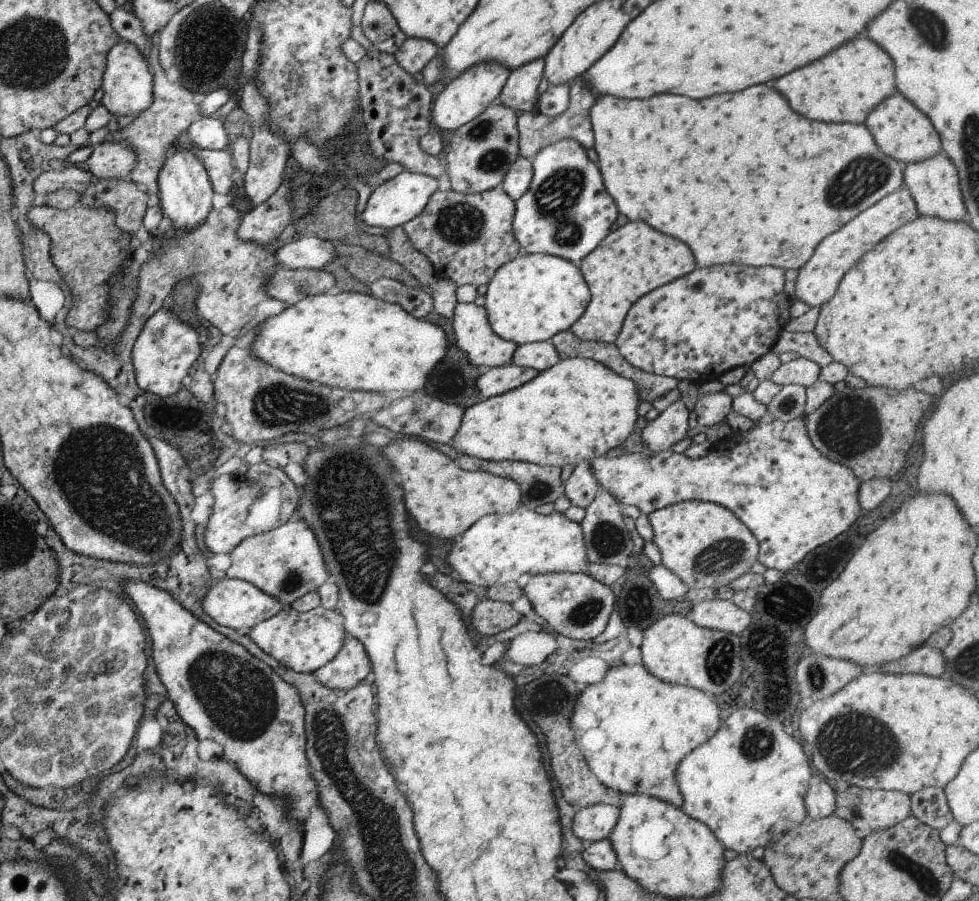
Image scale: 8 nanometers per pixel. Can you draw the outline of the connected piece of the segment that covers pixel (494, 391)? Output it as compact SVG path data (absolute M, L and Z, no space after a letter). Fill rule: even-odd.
M513 363L500 367L490 367L481 370L475 386L479 390L479 398L494 397L516 389L532 378L539 371L532 368L523 368Z

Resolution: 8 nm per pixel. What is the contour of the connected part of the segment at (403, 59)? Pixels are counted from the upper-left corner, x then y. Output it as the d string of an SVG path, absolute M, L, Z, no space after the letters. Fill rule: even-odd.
M407 37L393 54L397 64L410 75L421 72L429 60L438 54L438 46L425 39Z

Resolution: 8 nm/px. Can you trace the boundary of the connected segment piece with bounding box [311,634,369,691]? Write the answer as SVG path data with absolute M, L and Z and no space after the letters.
M346 634L338 654L324 667L319 667L311 674L329 690L346 691L363 681L367 672L369 660L363 645Z

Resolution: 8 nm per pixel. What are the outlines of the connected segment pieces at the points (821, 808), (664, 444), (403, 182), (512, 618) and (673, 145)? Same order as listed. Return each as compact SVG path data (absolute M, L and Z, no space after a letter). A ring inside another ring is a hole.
M814 773L809 782L809 788L803 796L803 806L807 820L818 820L830 817L835 810L835 792L819 774Z
M675 401L661 411L655 420L649 421L641 432L642 441L654 453L669 451L673 444L685 438L689 412L681 401Z
M409 171L400 172L397 176L383 181L372 190L361 218L367 225L376 226L378 230L403 226L415 218L427 204L429 197L437 191L437 179Z
M495 601L479 602L471 614L471 628L489 636L524 621L523 616L511 608L510 603Z
M767 84L749 86L741 92L733 94L719 94L709 96L703 100L689 100L685 96L675 94L655 94L645 100L623 100L615 96L599 96L595 104L589 110L593 134L595 134L595 152L597 152L597 166L603 176L605 190L615 200L617 210L627 220L643 220L645 224L653 226L655 230L675 236L681 242L689 246L689 250L695 256L697 266L713 266L723 262L733 264L747 264L747 266L776 266L791 270L802 267L814 253L816 246L826 236L833 234L843 224L847 224L851 218L855 218L859 212L873 206L883 196L900 189L904 180L902 170L904 164L897 162L894 158L883 154L878 149L873 135L866 129L865 125L853 123L827 124L827 122L815 122L799 116L797 112L789 110L787 100L773 90ZM847 182L853 182L855 186L861 186L861 190L845 190Z

